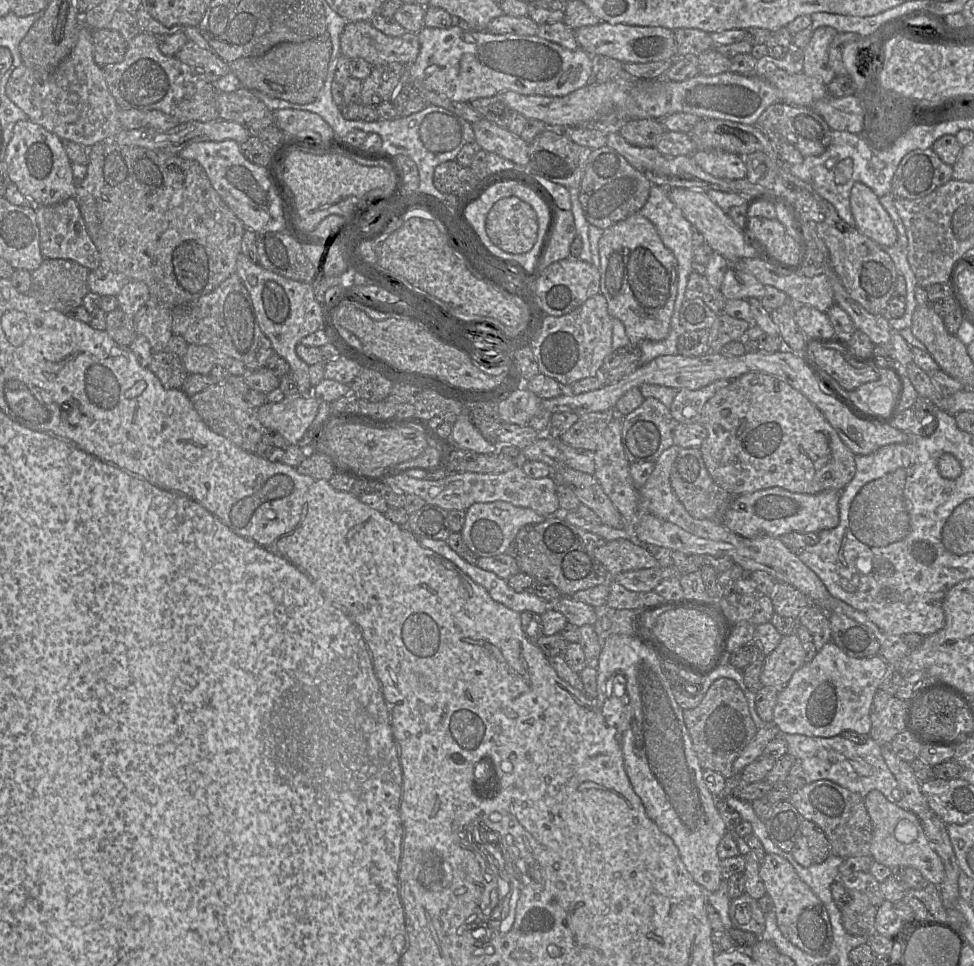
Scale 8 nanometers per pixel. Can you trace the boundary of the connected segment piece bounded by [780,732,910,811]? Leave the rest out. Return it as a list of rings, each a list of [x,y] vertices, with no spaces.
[[[780,732],[786,740],[787,754],[800,762],[805,773],[806,783],[817,780],[830,780],[863,798],[871,791],[880,791],[887,799],[898,807],[910,811],[910,806],[903,796],[900,786],[888,768],[881,752],[881,746],[873,739],[868,738],[863,744],[854,743],[841,735],[831,738],[808,737],[800,734]]]

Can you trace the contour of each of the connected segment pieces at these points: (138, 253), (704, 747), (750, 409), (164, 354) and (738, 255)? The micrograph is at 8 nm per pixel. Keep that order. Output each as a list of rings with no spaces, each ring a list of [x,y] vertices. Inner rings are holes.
[[[106,140],[88,149],[87,173],[85,178],[76,184],[74,198],[78,204],[86,229],[99,252],[99,268],[109,270],[126,281],[144,282],[149,289],[152,301],[169,309],[174,309],[209,294],[224,280],[236,273],[236,261],[241,253],[241,242],[246,227],[230,210],[217,191],[213,188],[206,172],[199,163],[187,160],[178,154],[137,146],[124,146]]]
[[[731,678],[716,679],[698,706],[683,710],[683,719],[702,769],[716,771],[725,779],[731,778],[735,759],[758,731],[739,685]]]
[[[749,372],[730,380],[727,386],[720,388],[704,404],[700,423],[707,430],[707,437],[700,445],[702,459],[714,482],[731,496],[753,493],[772,487],[781,487],[793,493],[816,494],[828,489],[842,491],[851,481],[856,471],[855,454],[842,441],[836,430],[827,421],[822,412],[803,394],[782,379],[764,372]]]
[[[167,350],[153,353],[148,369],[165,389],[180,389],[188,376],[182,359]]]
[[[667,188],[670,200],[682,211],[684,217],[691,223],[694,230],[702,234],[705,242],[715,253],[723,255],[730,264],[739,260],[755,258],[755,250],[746,243],[740,227],[707,195],[706,192],[685,188]]]

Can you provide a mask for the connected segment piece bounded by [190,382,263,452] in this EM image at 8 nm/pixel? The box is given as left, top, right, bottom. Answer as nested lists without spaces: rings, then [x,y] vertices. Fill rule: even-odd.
[[[211,383],[204,390],[190,397],[190,402],[203,422],[218,435],[221,435],[248,452],[255,452],[263,435],[263,425],[252,407],[230,384]]]

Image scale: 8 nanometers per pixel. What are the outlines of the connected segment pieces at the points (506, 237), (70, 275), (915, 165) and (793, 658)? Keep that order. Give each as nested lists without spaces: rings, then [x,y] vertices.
[[[515,196],[497,201],[486,218],[486,233],[492,243],[511,254],[530,251],[538,236],[534,209]]]
[[[44,258],[40,266],[31,272],[31,286],[28,294],[38,303],[63,314],[81,306],[89,292],[87,278],[89,270],[74,260]]]
[[[932,148],[906,154],[892,179],[894,197],[922,198],[952,180],[953,167],[944,163]]]
[[[796,633],[782,636],[780,643],[765,656],[760,674],[763,686],[784,689],[795,671],[805,664],[805,651]]]

